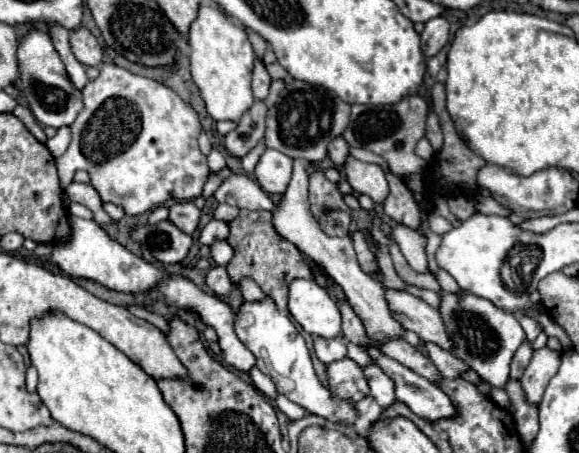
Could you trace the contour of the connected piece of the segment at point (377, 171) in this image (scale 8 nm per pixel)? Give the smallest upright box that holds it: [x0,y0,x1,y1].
[342,157,388,203]

